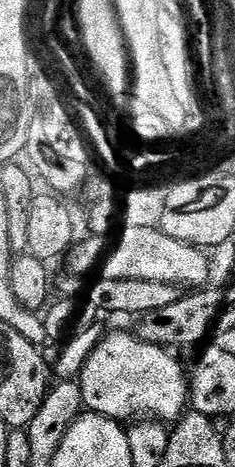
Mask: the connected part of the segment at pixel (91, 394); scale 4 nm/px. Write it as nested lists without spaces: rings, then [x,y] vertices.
[[[133,332],[106,333],[79,375],[85,410],[122,424],[134,420],[176,423],[190,405],[189,376],[173,354],[164,346],[139,340]]]

